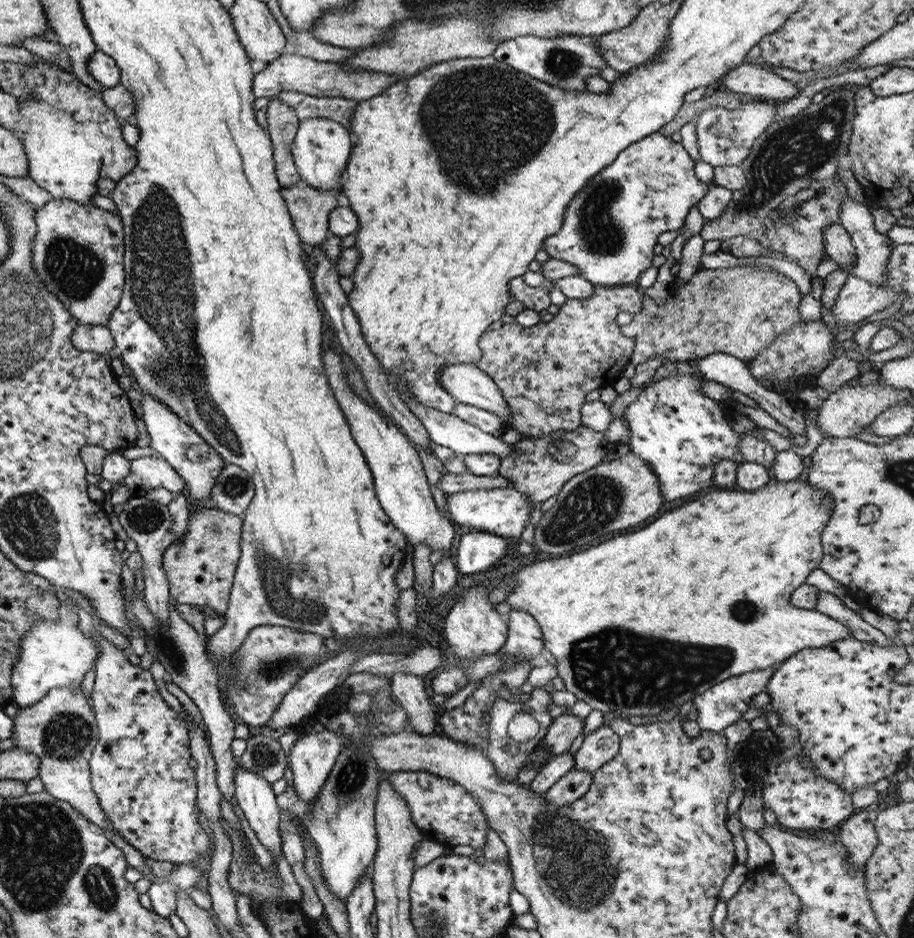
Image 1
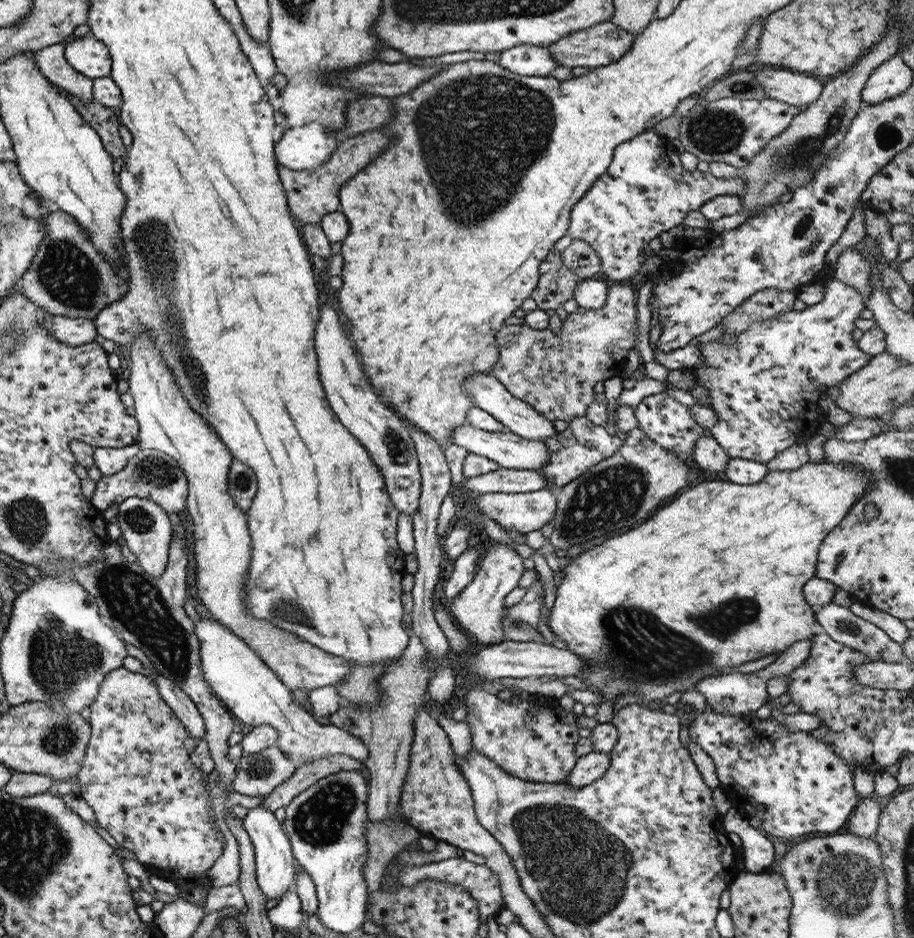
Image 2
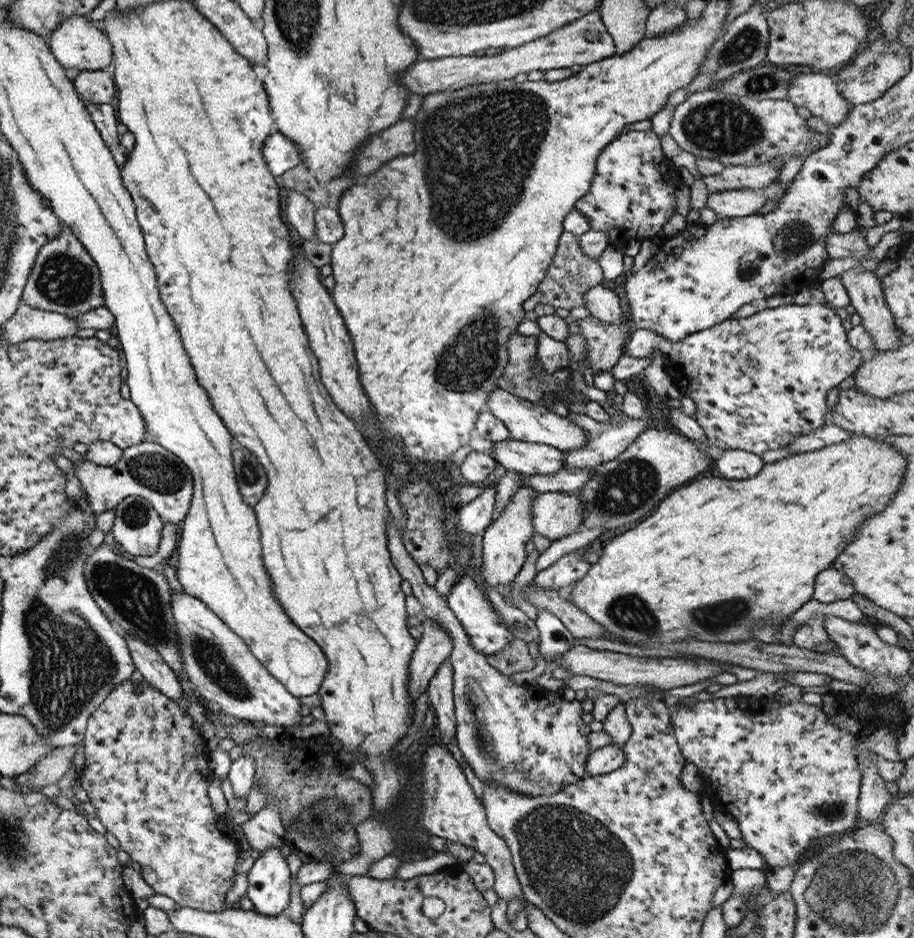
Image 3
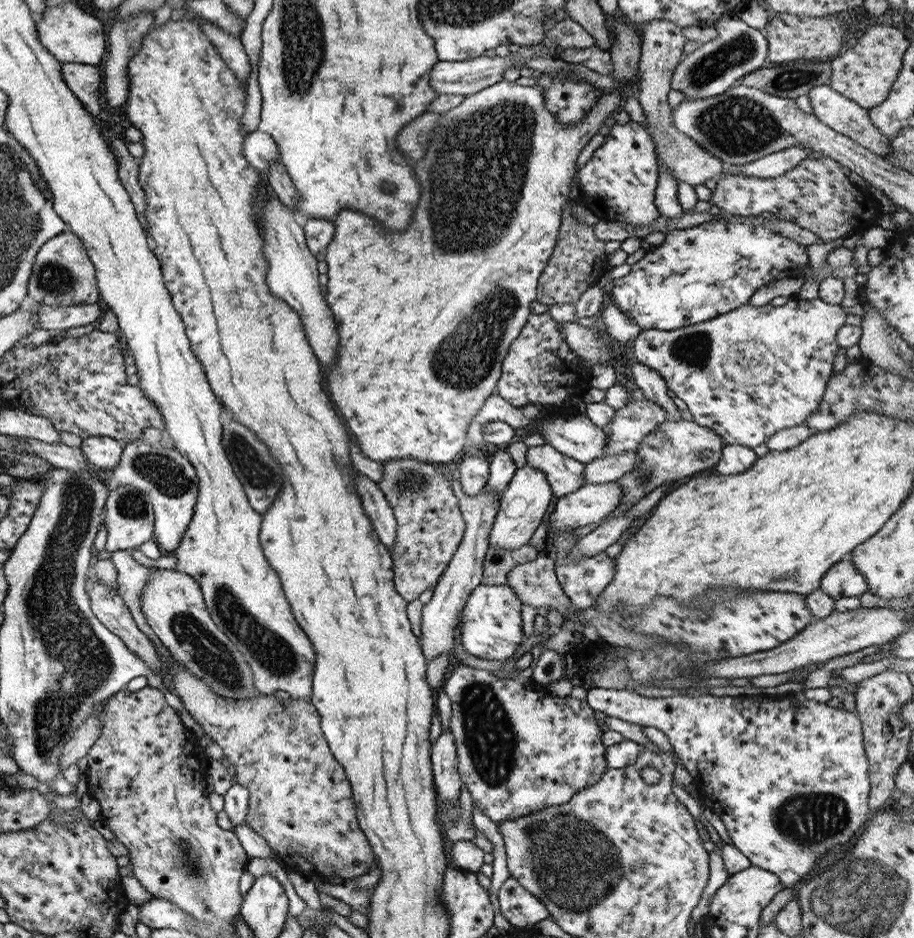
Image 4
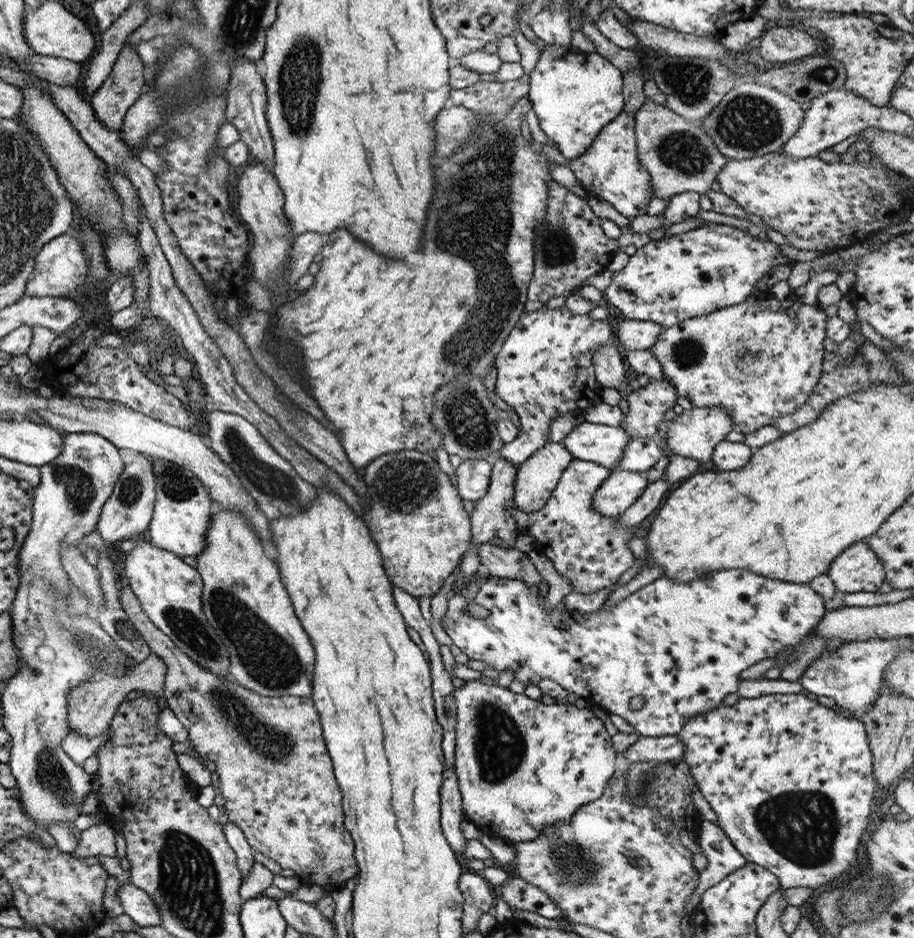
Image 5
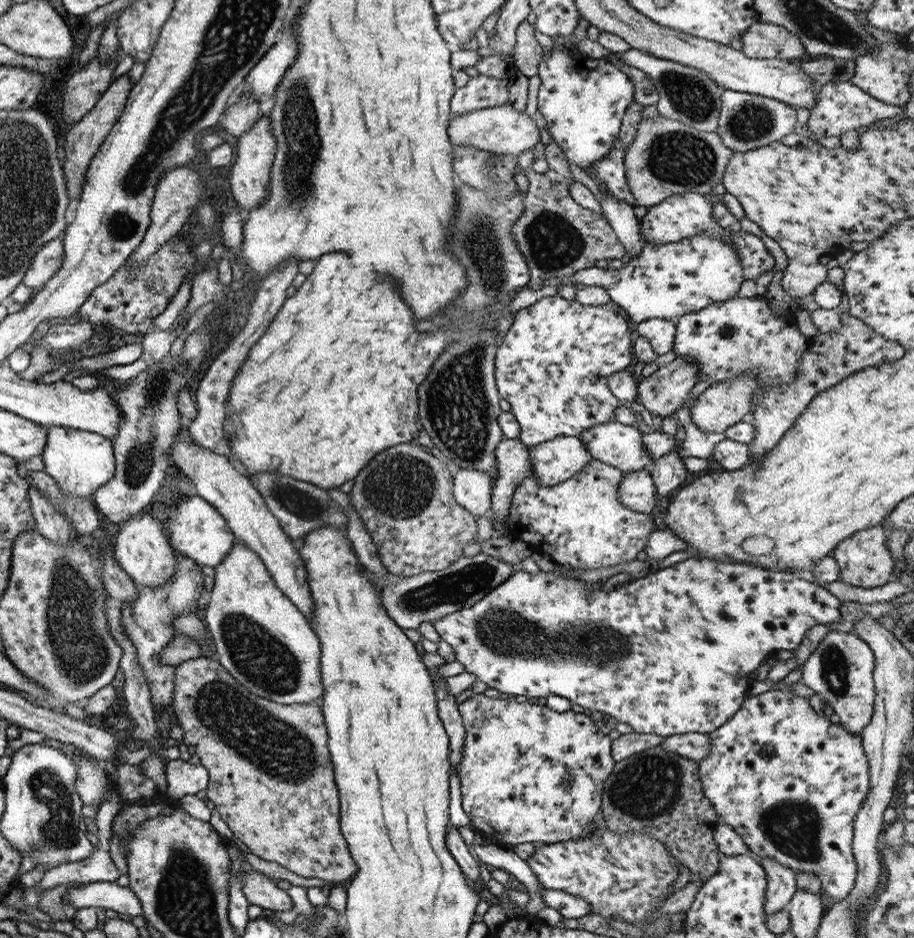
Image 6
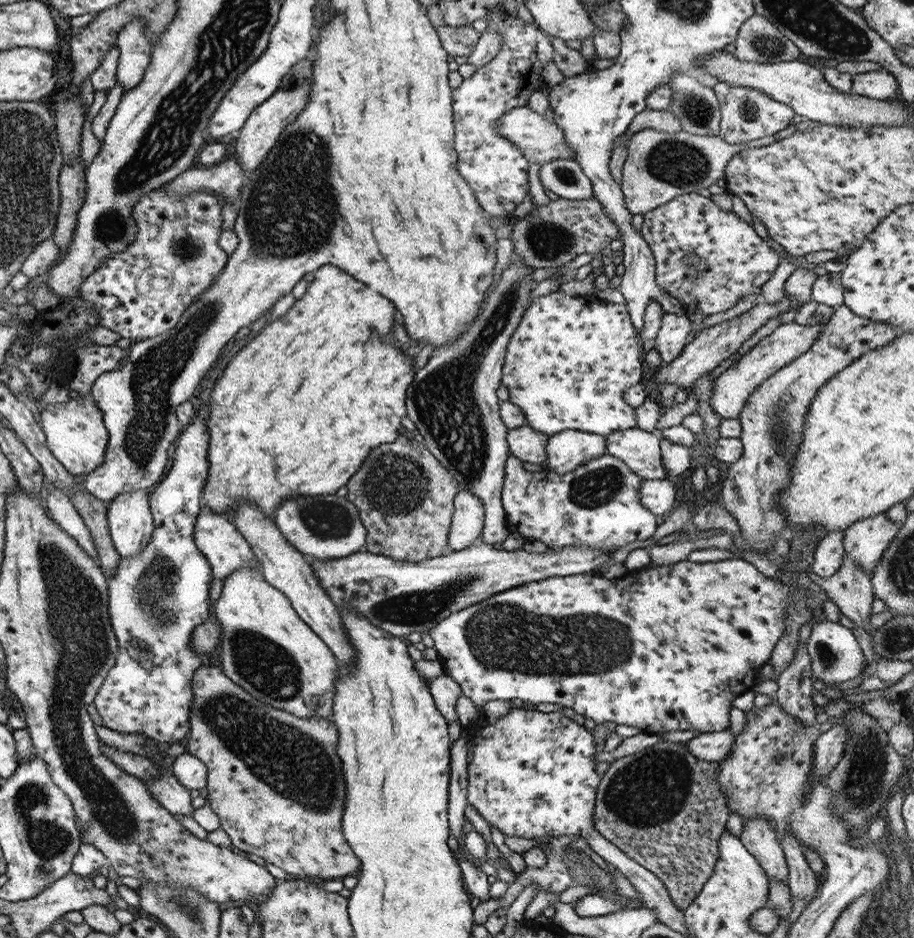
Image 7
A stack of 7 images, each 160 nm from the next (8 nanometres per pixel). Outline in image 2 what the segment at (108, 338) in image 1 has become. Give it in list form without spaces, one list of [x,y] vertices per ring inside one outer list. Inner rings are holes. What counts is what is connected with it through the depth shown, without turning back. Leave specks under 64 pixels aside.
[[[46,313],[38,325],[47,329],[59,342],[69,346],[81,346],[98,340],[92,319],[65,318],[65,316],[54,316]]]

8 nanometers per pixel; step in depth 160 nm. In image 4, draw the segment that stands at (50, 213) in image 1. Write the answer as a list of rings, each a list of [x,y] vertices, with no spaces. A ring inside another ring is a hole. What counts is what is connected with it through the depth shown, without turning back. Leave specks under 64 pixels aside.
[[[65,230],[39,247],[27,281],[26,295],[45,306],[77,306],[99,302],[94,266],[75,234]]]

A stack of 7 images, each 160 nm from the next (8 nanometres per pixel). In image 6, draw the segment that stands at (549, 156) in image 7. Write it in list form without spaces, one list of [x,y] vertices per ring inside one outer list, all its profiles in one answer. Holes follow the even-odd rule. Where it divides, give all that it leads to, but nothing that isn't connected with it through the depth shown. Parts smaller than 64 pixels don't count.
[[[509,102],[460,115],[451,115],[448,120],[447,133],[452,147],[475,147],[477,150],[497,155],[518,156],[523,152],[535,149],[539,142],[538,130],[534,121],[523,111],[515,111]]]

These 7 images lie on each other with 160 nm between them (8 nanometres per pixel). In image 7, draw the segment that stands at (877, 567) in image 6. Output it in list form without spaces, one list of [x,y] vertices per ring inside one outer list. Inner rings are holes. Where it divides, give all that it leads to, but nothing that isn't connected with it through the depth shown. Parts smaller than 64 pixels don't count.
[[[885,513],[856,521],[843,532],[845,557],[859,565],[863,572],[871,574],[898,530]]]

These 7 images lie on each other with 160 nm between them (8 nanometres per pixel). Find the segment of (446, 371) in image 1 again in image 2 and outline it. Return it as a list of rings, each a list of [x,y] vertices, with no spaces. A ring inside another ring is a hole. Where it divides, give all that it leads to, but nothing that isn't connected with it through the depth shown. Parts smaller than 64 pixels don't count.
[[[475,373],[462,380],[462,388],[472,398],[475,407],[490,414],[497,422],[506,428],[507,433],[513,433],[527,440],[544,441],[544,438],[551,438],[558,432],[553,430],[553,425],[546,418],[543,418],[536,410],[533,410],[526,402],[513,398],[508,390],[491,374],[482,375]]]

